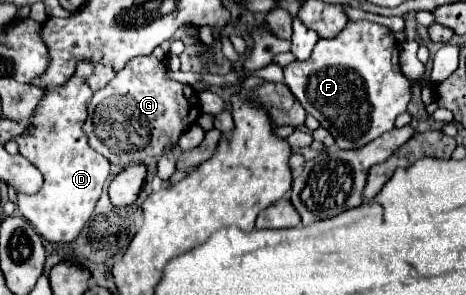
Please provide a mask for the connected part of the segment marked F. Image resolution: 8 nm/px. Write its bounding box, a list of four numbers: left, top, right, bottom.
[284,21,412,149]

